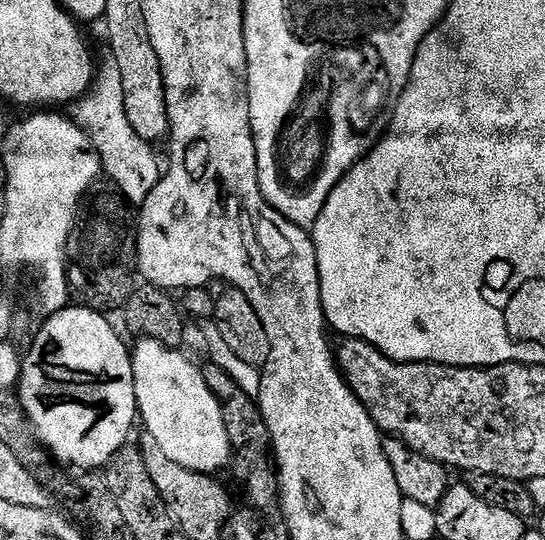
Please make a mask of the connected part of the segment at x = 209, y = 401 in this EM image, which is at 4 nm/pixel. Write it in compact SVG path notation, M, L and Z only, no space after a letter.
M140 338L135 342L137 343L136 348L134 344L131 353L136 411L142 424L144 420L145 426L148 427L145 428L147 435L152 436L154 442L158 442L158 446L162 446L166 458L178 462L178 466L186 470L216 474L219 468L224 468L227 464L229 467L233 454L230 438L226 434L226 422L222 418L220 401L216 399L210 386L206 386L203 371L199 367L195 368L183 356L183 351L166 348L162 342L147 338Z

